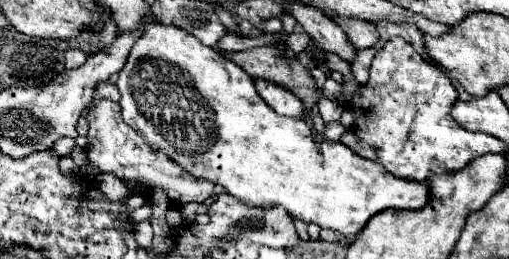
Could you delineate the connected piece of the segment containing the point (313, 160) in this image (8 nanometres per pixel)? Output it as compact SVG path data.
M146 25L142 39L138 39L128 63L118 73L116 85L122 93L120 107L124 121L142 135L150 147L166 153L192 177L222 185L236 199L244 199L244 203L266 207L280 205L294 219L316 223L322 229L334 229L344 237L354 237L380 211L418 211L430 201L428 183L398 179L378 161L356 155L340 141L316 141L304 119L278 115L258 95L254 79L240 65L178 27Z

